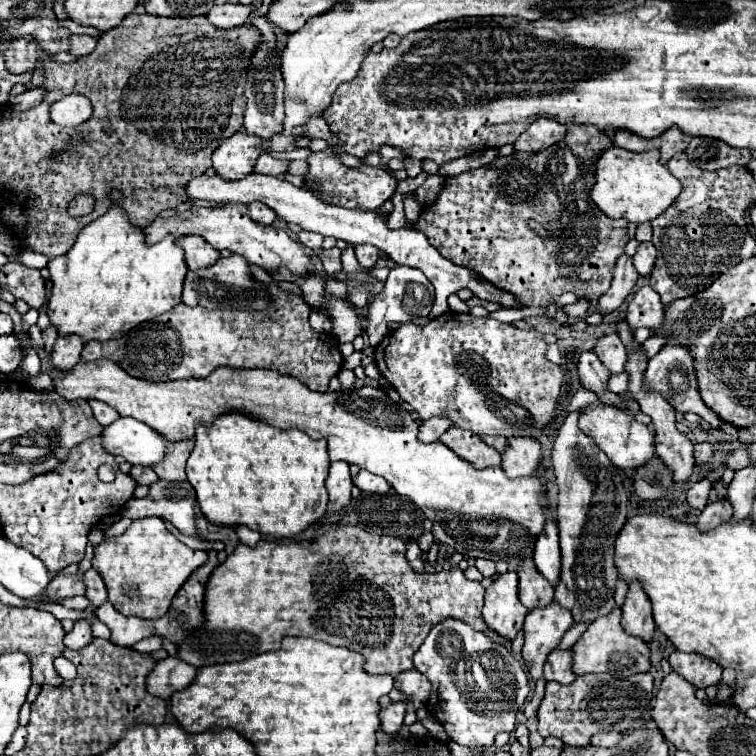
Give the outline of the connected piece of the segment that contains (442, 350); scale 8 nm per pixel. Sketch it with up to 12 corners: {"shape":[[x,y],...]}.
{"shape":[[444,313],[376,345],[420,421],[540,437],[564,373],[538,329]]}

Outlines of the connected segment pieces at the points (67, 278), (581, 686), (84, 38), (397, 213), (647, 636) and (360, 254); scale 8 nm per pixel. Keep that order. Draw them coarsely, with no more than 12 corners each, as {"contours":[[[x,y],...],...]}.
{"contours":[[[112,203],[48,261],[50,323],[116,339],[180,303],[182,247]],[[650,673],[548,681],[538,733],[590,745],[650,707]],[[70,35],[70,53],[88,55],[96,39],[88,35]],[[403,194],[392,196],[393,211],[387,216],[389,229],[406,225]],[[640,581],[628,583],[622,627],[644,641],[654,633],[652,607]],[[358,245],[356,259],[362,267],[372,267],[380,257],[374,245]]]}

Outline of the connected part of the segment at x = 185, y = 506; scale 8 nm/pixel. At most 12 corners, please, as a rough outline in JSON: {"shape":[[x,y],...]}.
{"shape":[[158,481],[126,503],[130,519],[168,519],[200,539],[196,491],[188,481]]}

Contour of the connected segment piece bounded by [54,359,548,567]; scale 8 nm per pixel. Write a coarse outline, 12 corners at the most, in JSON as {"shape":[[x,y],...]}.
{"shape":[[82,361],[54,391],[168,441],[244,411],[382,475],[434,539],[518,567],[546,483],[474,469],[382,389],[266,369],[152,383]]}

